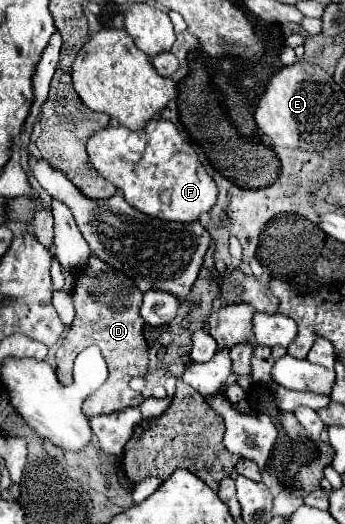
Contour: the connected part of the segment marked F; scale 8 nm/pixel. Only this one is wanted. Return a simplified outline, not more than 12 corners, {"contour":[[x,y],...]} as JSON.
{"contour":[[170,120],[88,138],[98,174],[148,216],[194,222],[216,182]]}

